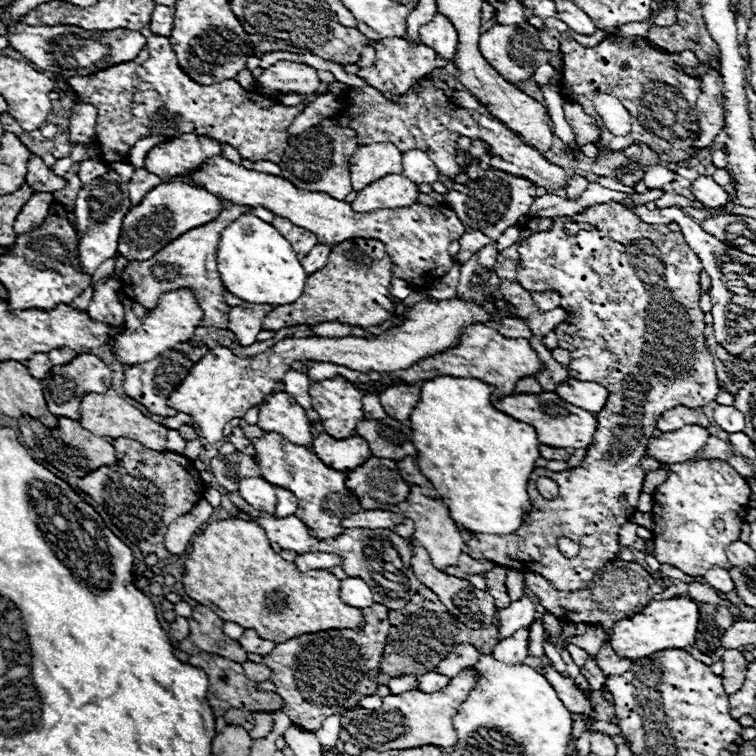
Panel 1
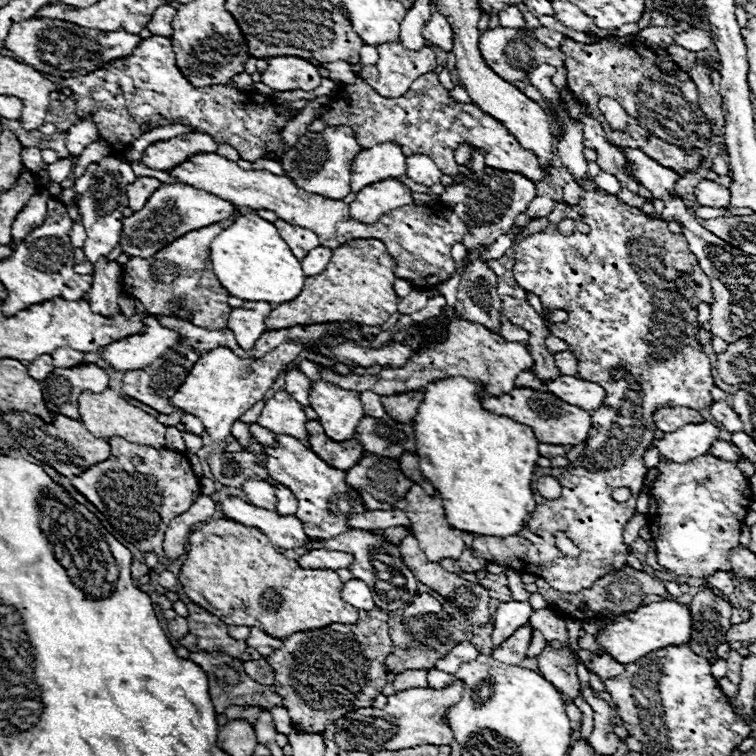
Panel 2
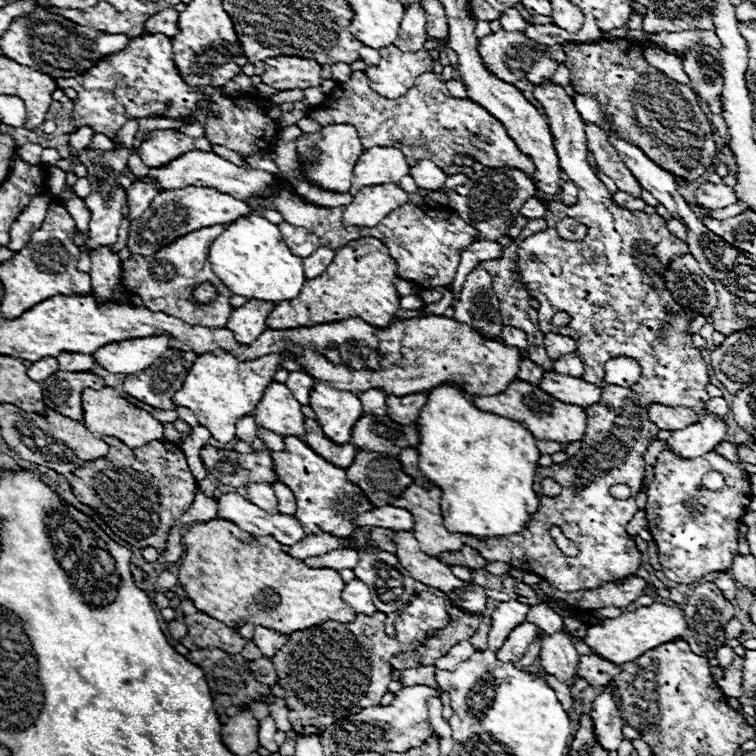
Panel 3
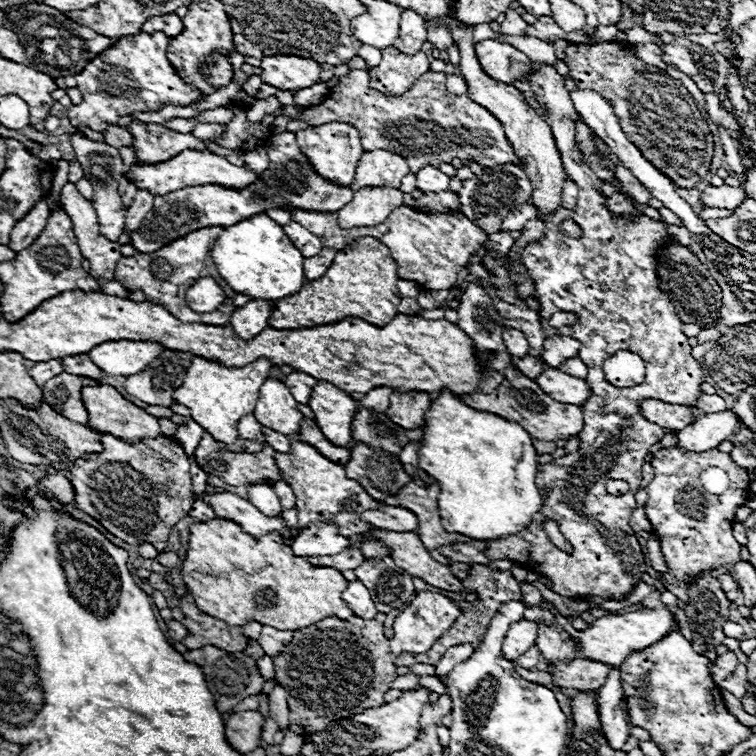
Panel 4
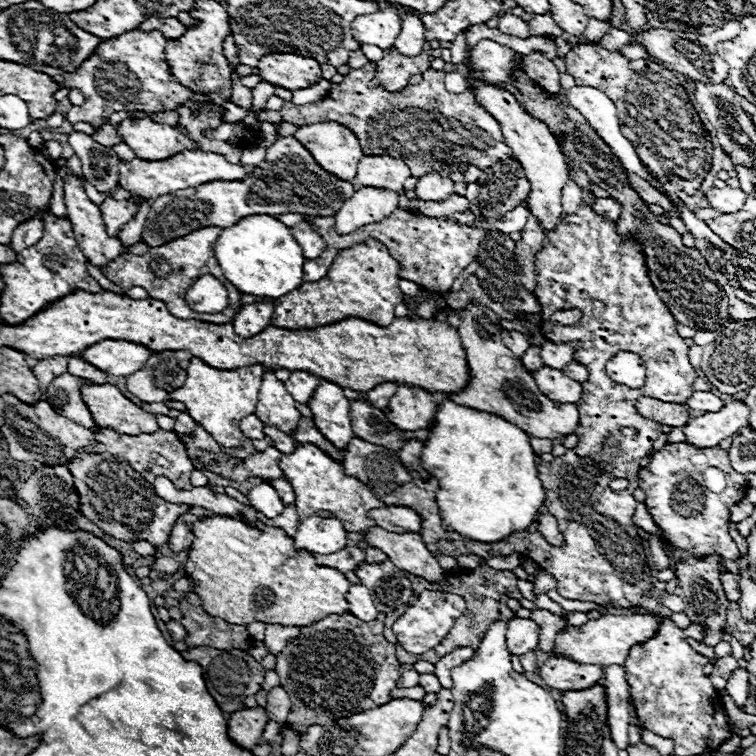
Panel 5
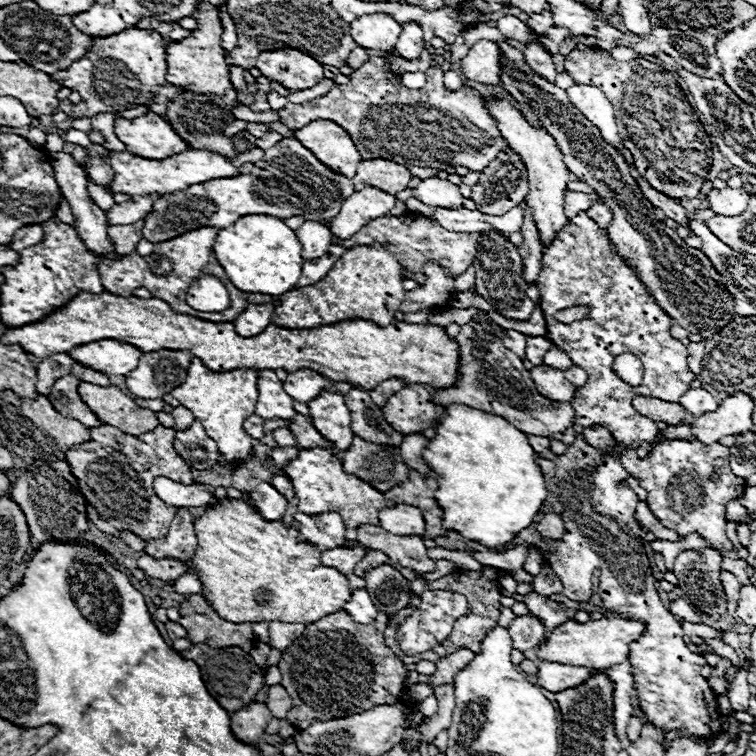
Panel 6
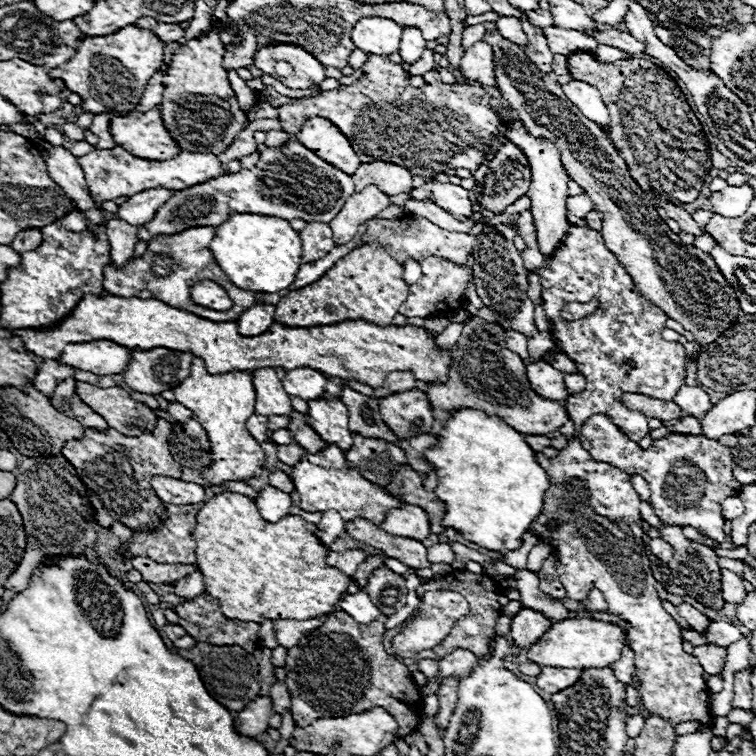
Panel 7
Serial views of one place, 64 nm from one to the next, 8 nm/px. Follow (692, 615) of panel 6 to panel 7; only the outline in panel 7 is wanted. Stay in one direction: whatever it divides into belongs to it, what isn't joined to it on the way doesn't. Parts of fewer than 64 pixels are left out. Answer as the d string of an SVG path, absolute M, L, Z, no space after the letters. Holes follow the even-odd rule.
M686 602L678 604L678 606L676 606L676 612L678 612L696 632L704 632L704 630L708 628L708 624L710 624L704 614L700 614L696 608L692 608L692 606L686 604Z

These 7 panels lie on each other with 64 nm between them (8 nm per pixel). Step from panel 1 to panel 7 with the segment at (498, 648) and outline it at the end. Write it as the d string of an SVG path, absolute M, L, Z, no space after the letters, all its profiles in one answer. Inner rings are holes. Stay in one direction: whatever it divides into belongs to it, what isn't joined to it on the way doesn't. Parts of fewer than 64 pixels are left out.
M524 608L512 618L510 638L514 640L516 646L528 648L536 642L536 638L540 638L550 628L550 624L552 622L546 616L542 616L540 612Z

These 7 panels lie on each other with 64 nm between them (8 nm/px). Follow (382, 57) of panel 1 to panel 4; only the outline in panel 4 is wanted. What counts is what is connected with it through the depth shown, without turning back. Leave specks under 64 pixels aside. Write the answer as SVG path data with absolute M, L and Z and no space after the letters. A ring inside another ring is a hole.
M390 46L390 48L384 48L382 50L382 62L376 68L368 68L370 86L376 88L376 90L380 90L382 94L398 96L398 94L404 94L428 70L430 70L428 54L424 54L424 52L418 52L418 54L402 54L400 50L396 50L394 46Z

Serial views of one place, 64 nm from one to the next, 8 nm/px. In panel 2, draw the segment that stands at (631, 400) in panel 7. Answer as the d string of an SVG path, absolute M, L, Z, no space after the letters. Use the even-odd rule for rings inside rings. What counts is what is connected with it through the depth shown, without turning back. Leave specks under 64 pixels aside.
M660 408L654 412L654 422L656 428L662 432L670 432L676 430L678 426L684 426L686 422L704 422L704 416L698 410L692 408Z

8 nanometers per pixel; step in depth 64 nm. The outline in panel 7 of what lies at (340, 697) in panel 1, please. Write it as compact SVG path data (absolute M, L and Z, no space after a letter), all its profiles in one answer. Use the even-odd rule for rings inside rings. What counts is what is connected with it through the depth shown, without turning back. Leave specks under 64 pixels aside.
M332 612L322 626L306 634L298 646L288 648L286 656L286 686L292 698L292 718L296 726L310 726L318 718L338 718L360 714L376 706L394 714L400 724L398 738L410 734L422 714L422 698L418 686L406 668L382 646L386 616L380 614L368 626L354 622L346 612Z

